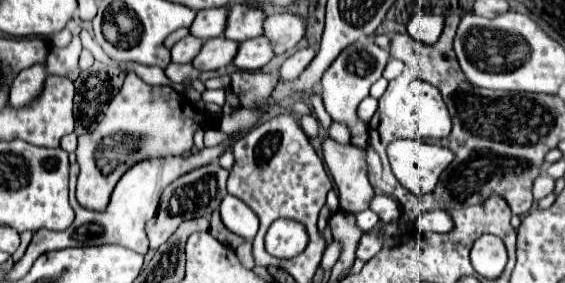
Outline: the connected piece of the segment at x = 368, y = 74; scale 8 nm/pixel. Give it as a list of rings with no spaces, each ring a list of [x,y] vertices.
[[[358,40],[352,46],[344,48],[340,56],[332,62],[332,66],[322,76],[322,100],[326,112],[334,121],[352,126],[352,136],[358,136],[366,130],[366,124],[358,120],[356,108],[368,96],[370,86],[382,78],[382,72],[388,64],[390,54],[382,50],[374,40]]]

